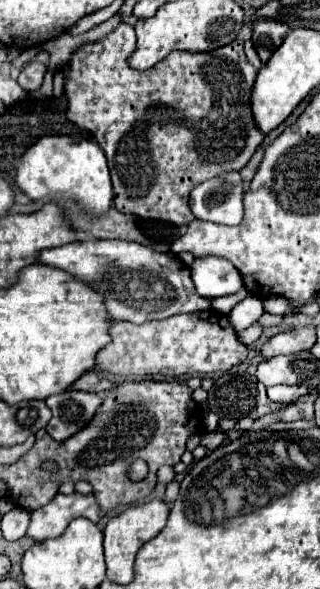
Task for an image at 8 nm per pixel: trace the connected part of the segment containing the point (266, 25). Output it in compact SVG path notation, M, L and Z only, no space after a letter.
M259 20L253 26L253 44L263 64L273 56L273 52L281 46L283 38L287 36L287 26L279 24L275 20Z

